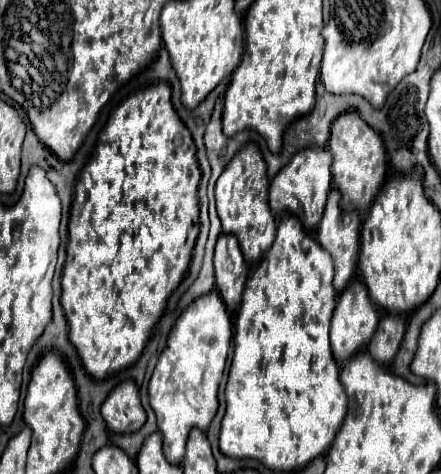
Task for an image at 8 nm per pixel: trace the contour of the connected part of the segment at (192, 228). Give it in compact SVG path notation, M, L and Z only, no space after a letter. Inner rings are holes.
M159 81L159 83L153 83L145 89L141 89L141 91L135 91L109 115L109 121L97 139L97 147L95 147L89 163L81 169L81 173L75 181L73 205L69 211L67 259L65 259L65 267L63 267L63 275L61 275L61 307L63 307L63 313L69 323L69 339L77 347L87 373L91 377L95 377L97 381L101 381L103 377L107 377L115 371L131 367L131 365L135 365L135 361L139 361L143 347L149 339L149 333L165 309L167 297L173 293L173 289L185 277L189 261L191 261L191 253L195 247L195 239L199 235L199 199L197 199L199 179L201 179L201 171L199 171L199 163L195 157L195 143L191 139L189 129L183 125L183 121L179 119L179 115L175 113L173 105L171 105L171 87L167 81Z

